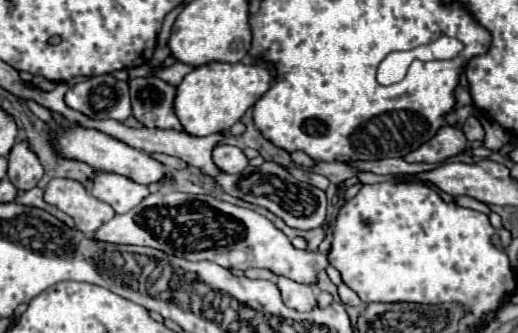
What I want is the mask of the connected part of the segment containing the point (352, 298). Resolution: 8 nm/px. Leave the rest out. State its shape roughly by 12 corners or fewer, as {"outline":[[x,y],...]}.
{"outline":[[339,284],[343,304],[359,306],[359,296],[349,286]]}

